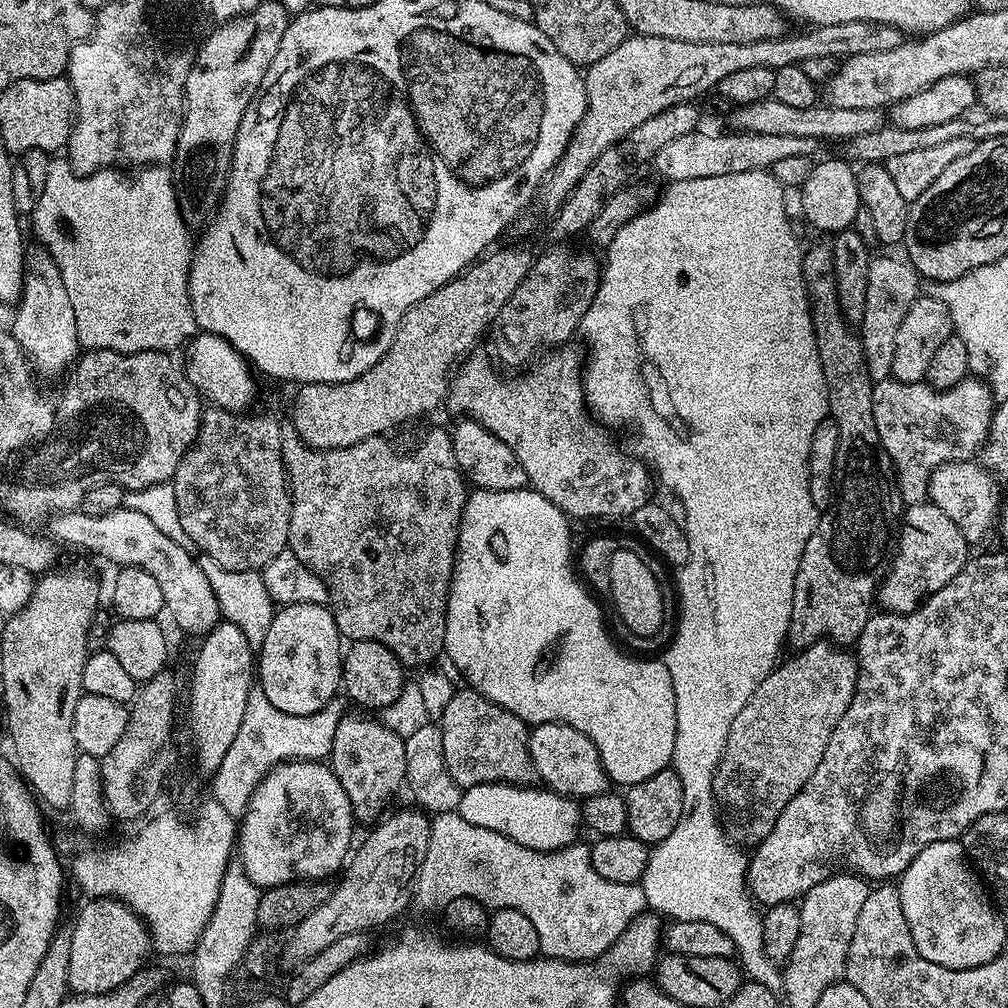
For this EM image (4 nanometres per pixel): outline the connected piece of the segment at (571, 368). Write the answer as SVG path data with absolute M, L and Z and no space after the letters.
M564 348L561 352L550 353L529 376L516 376L520 374L499 376L492 369L493 361L487 355L486 357L471 356L469 355L455 369L451 377L446 397L447 407L450 406L454 411L460 412L456 414L461 417L477 420L483 428L490 430L490 434L494 434L494 438L502 438L502 442L506 442L506 446L514 450L522 470L526 470L528 484L541 492L547 500L554 502L554 506L558 506L565 516L569 518L575 518L575 516L628 518L634 510L638 510L638 506L649 503L649 469L639 459L631 455L628 457L608 437L611 435L599 423L593 422L586 415L586 401L580 373L581 357L579 360L570 349Z

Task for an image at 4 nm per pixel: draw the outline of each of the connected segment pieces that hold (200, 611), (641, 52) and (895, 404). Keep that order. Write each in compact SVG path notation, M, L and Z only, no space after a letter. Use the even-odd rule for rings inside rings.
M135 507L116 508L113 512L100 512L97 516L84 511L73 510L53 515L50 520L51 535L61 545L73 544L76 548L85 548L96 556L113 560L113 565L132 564L135 568L154 574L154 579L162 589L167 615L176 619L176 624L182 631L206 634L216 627L221 619L220 603L216 600L201 565L192 561L185 545L175 544L162 530L158 530L158 526L154 526L154 522L150 522L150 518L146 518L146 514Z
M629 35L618 47L610 50L610 54L606 54L598 62L587 65L583 73L587 108L575 128L575 139L612 142L612 139L620 140L623 136L630 135L635 128L636 131L643 129L645 123L655 120L661 113L673 109L675 104L693 95L688 88L684 88L684 80L688 80L688 76L695 81L704 77L704 56L700 56L698 44L674 38ZM649 82L654 86L652 100L648 100Z
M895 378L873 383L873 420L877 438L891 460L895 483L905 505L925 503L930 474L935 468L951 460L973 459L988 439L994 397L983 379L972 379L965 378L944 387L924 380L902 382Z

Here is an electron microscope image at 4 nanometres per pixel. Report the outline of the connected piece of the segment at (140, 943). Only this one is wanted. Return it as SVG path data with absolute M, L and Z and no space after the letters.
M92 898L80 908L76 925L72 928L72 941L68 944L68 984L76 992L95 994L109 992L145 967L144 959L150 949L148 929L144 921L128 905L115 898Z

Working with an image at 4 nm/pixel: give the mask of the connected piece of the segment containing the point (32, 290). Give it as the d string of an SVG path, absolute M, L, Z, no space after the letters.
M39 242L29 243L25 247L23 259L24 282L15 305L16 317L10 323L12 337L20 343L28 363L37 373L67 373L78 358L80 344L76 339L76 323L72 317L70 298L66 298L66 288L62 286L62 274L54 257Z

